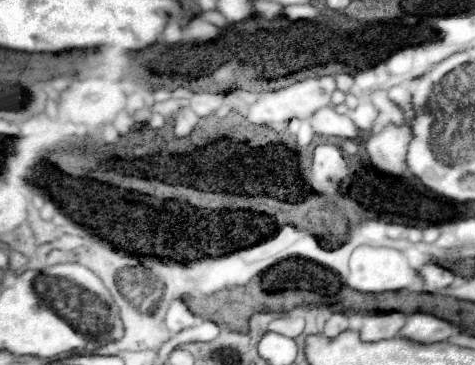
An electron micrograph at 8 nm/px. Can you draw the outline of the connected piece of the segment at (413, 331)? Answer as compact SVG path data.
M413 313L409 315L409 321L399 331L399 335L417 343L435 343L435 341L447 341L451 337L451 331L453 325L445 319L439 319L429 313Z

